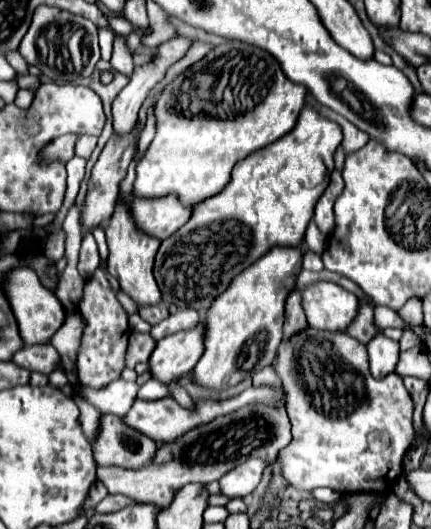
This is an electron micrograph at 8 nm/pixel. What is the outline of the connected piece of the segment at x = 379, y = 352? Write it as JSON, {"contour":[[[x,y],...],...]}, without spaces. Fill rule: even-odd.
{"contour":[[[377,334],[367,342],[367,354],[371,374],[375,378],[387,376],[395,370],[395,364],[399,360],[399,342],[387,338],[385,334]]]}

